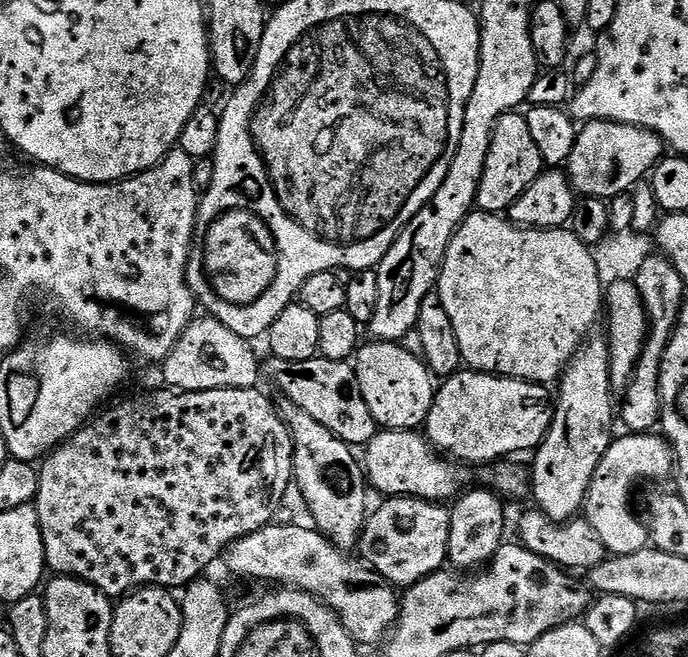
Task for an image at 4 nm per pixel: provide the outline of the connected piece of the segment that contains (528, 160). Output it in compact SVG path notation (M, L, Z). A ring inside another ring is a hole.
M519 111L508 112L498 118L498 126L492 131L490 154L486 154L486 166L482 170L482 182L478 186L476 208L482 212L493 214L507 213L518 198L545 171L546 165L542 154L538 154L538 146L530 134L527 115Z

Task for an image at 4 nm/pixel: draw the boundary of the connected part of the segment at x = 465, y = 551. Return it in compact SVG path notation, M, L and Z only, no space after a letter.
M487 486L475 487L472 489L469 487L463 494L457 496L450 508L447 563L464 574L475 573L481 566L491 564L494 554L506 540L504 536L505 501Z

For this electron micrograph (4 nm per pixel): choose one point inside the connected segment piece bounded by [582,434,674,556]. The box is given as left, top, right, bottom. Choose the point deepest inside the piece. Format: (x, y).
(636, 457)

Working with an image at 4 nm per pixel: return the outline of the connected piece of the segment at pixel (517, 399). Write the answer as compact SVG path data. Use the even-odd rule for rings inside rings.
M461 370L447 377L437 387L426 425L428 443L437 452L461 465L491 466L505 458L515 457L512 456L515 452L531 453L539 448L552 425L553 407L553 393L543 384L531 384L528 380L512 380L509 376L492 376L489 372Z

